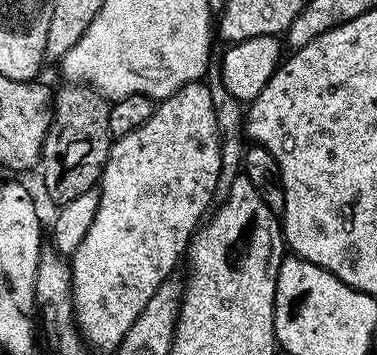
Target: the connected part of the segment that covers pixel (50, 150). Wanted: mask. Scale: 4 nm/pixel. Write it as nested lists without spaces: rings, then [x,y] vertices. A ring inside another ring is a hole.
[[[66,82],[65,87],[56,88],[53,97],[53,120],[47,129],[47,137],[41,146],[41,183],[45,186],[45,195],[54,205],[67,201],[75,201],[82,193],[94,190],[101,182],[101,176],[106,174],[109,161],[111,136],[107,129],[107,113],[110,100],[100,95],[94,87],[87,87],[83,83]]]

